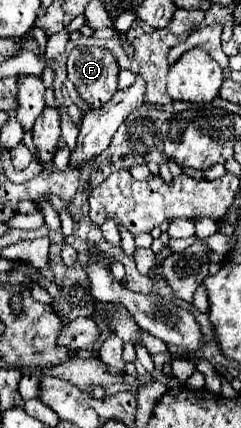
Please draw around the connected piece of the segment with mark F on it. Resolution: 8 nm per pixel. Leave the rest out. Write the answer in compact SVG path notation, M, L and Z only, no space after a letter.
M76 46L68 56L68 80L92 108L98 108L114 96L118 72L118 60L106 48Z

